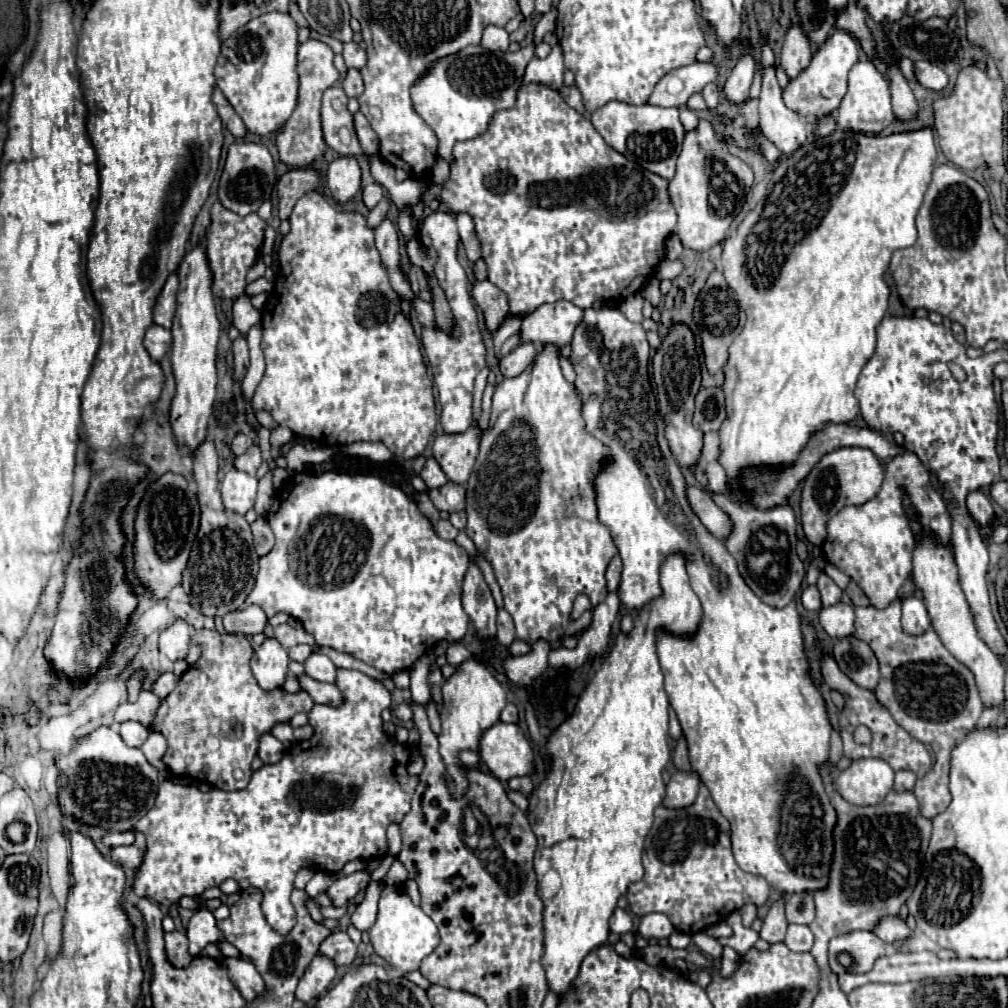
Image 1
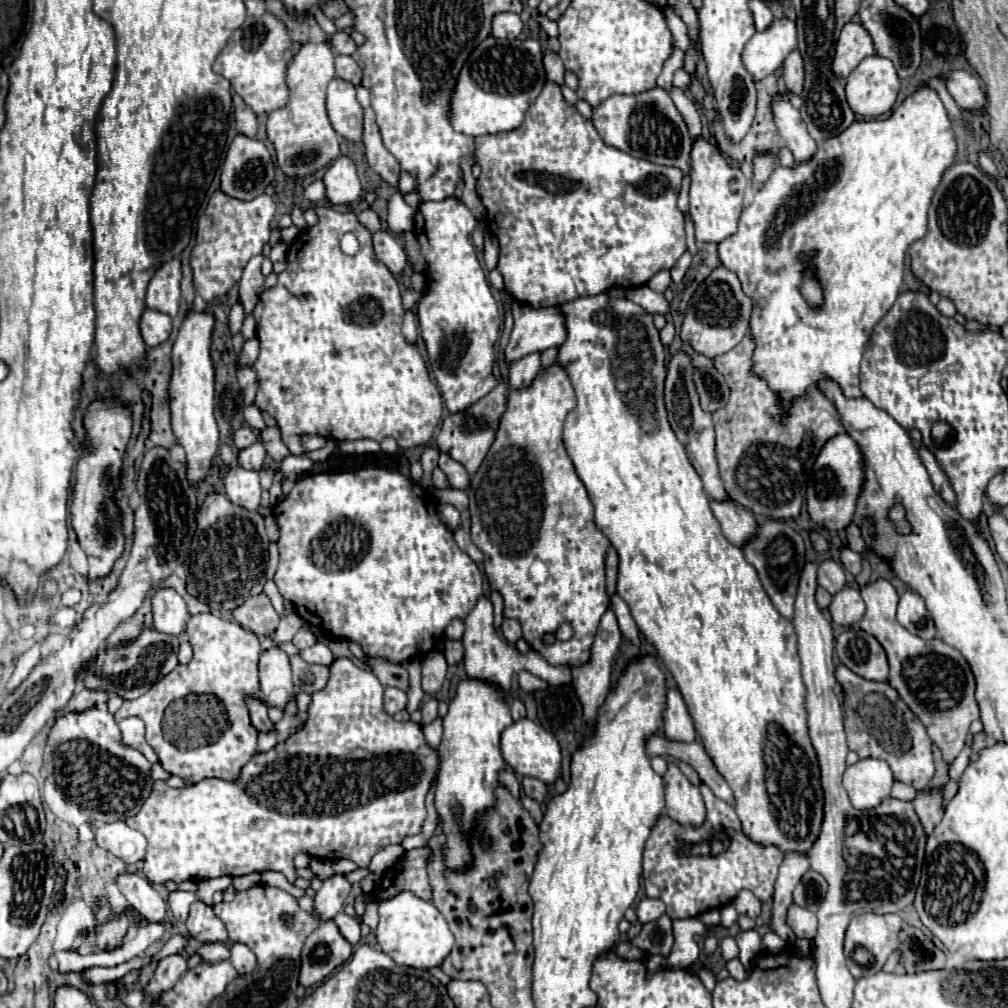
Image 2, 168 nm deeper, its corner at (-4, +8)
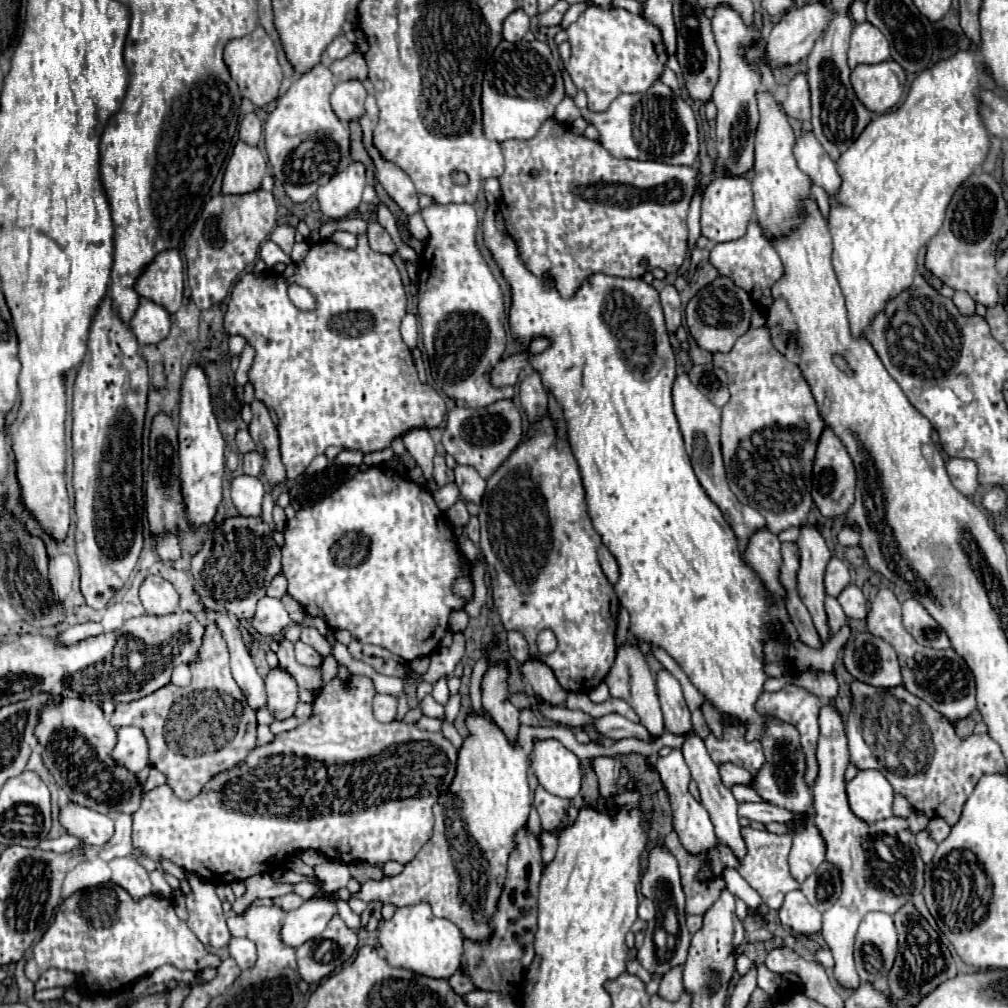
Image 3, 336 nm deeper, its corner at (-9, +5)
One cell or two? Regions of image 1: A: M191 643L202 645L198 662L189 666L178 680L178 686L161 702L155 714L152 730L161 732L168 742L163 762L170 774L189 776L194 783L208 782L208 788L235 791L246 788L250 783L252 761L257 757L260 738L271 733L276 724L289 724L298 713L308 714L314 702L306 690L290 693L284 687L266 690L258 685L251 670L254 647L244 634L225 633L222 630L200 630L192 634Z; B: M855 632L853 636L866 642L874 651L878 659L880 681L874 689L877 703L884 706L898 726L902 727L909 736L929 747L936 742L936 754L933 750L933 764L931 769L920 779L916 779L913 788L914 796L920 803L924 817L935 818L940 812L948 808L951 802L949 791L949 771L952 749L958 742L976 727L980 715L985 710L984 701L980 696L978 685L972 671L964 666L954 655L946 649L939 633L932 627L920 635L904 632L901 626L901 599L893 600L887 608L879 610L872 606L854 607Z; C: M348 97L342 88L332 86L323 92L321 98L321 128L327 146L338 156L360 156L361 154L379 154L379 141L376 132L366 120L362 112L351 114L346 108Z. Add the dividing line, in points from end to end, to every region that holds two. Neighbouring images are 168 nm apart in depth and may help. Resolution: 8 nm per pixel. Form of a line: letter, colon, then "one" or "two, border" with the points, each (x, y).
A: one
B: one
C: two, border (353, 115), (354, 131), (364, 153)

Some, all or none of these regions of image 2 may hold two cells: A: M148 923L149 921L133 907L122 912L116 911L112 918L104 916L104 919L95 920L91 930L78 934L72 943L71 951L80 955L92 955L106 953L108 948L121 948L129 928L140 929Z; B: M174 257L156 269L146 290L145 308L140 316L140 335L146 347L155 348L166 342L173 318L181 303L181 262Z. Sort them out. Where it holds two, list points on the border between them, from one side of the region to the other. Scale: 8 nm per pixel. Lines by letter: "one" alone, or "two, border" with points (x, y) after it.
A: one
B: two, border (145, 307), (151, 307), (166, 313), (172, 319)

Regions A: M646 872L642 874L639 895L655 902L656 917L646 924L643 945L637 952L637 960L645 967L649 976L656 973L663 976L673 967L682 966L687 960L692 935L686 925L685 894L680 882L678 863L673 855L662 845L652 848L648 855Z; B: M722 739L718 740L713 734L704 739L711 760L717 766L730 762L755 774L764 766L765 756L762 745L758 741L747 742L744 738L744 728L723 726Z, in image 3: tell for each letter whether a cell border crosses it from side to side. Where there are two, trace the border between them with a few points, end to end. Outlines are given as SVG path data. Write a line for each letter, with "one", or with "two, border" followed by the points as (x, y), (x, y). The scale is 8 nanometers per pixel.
A: one
B: one

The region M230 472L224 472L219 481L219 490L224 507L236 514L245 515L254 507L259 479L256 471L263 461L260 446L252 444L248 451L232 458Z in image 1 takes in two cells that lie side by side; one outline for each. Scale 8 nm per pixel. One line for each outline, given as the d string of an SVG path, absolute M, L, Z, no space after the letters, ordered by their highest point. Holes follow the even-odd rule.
M256 442L255 444L252 444L244 454L232 458L232 460L234 462L231 463L231 466L241 470L241 472L246 472L251 474L251 476L255 476L256 471L263 461L260 446L258 446Z
M230 466L230 472L224 472L219 481L219 490L224 507L236 514L245 515L254 507L259 479Z

